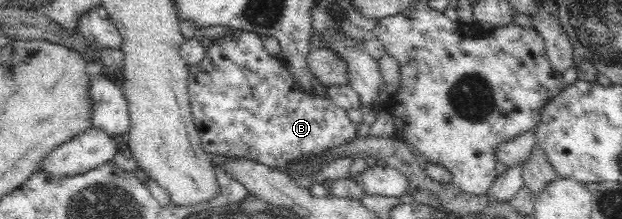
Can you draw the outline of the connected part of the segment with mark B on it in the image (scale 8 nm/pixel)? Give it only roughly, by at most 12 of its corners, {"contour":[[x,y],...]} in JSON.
{"contour":[[255,32],[190,69],[208,154],[285,169],[358,129]]}

